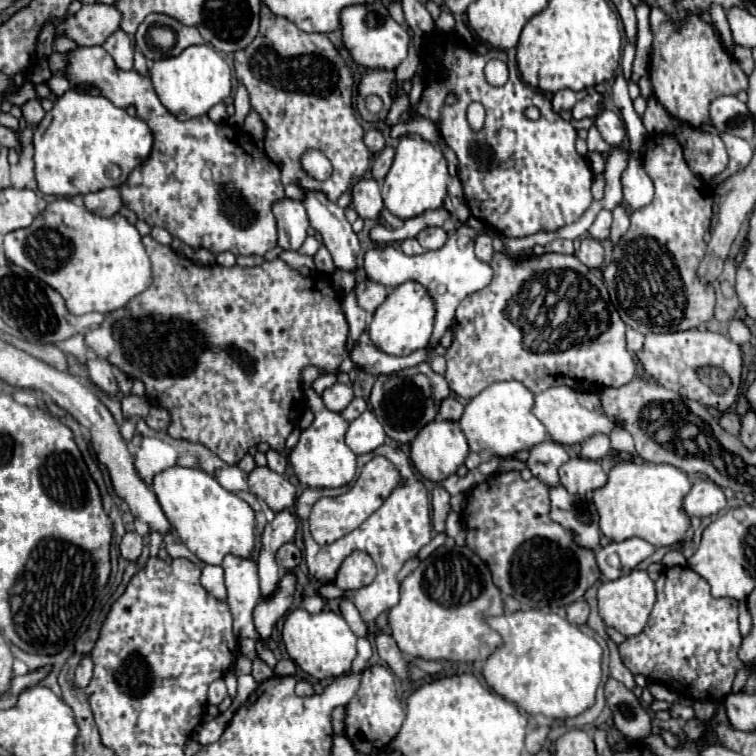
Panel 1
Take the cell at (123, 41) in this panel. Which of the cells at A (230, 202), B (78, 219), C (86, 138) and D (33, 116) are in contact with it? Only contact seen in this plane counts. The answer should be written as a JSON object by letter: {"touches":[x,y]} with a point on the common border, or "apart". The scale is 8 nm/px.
{"A":{"touches":[114,60]},"B":"apart","C":"apart","D":"apart"}

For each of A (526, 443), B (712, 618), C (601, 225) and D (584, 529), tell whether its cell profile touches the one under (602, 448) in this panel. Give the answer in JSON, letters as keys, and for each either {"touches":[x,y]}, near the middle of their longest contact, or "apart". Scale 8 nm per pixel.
{"A":"apart","B":"apart","C":"apart","D":"apart"}

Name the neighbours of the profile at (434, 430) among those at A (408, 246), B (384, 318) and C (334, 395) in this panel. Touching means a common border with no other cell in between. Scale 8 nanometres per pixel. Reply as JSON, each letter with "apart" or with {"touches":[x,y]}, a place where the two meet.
{"A":"apart","B":"apart","C":"apart"}

